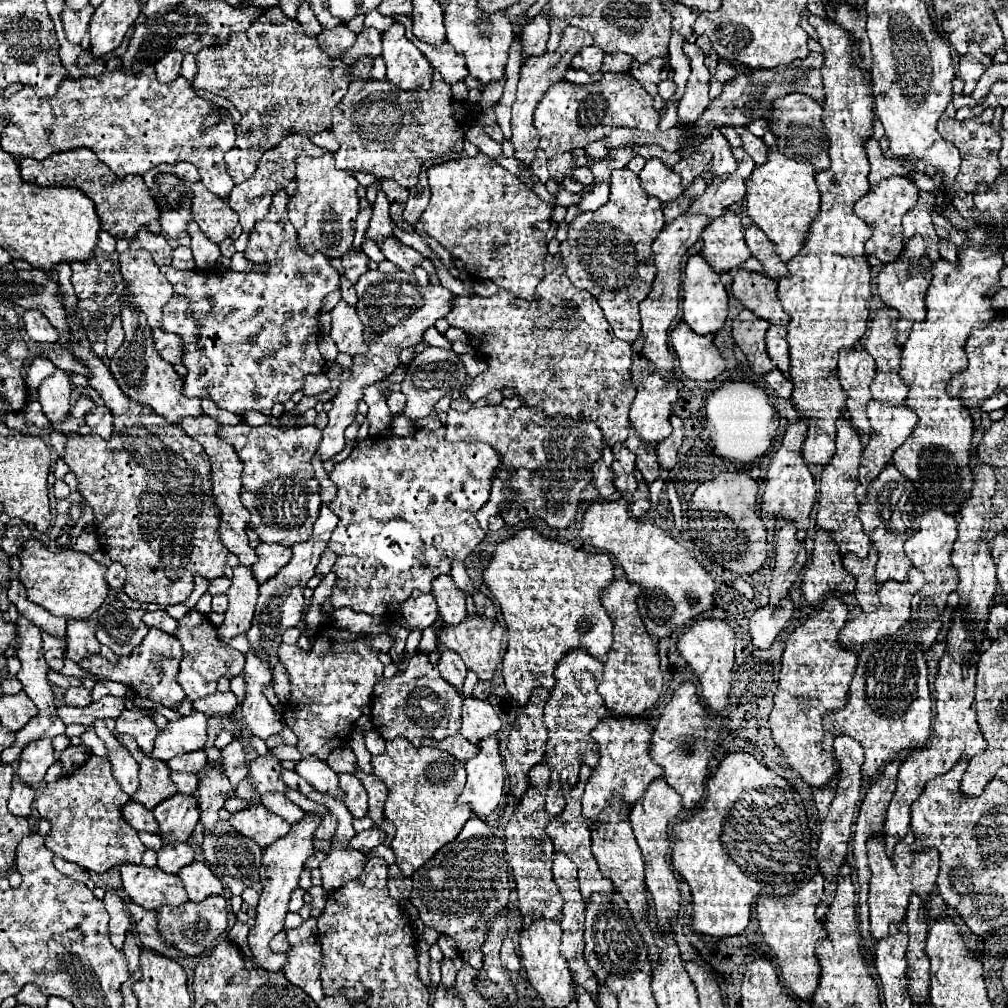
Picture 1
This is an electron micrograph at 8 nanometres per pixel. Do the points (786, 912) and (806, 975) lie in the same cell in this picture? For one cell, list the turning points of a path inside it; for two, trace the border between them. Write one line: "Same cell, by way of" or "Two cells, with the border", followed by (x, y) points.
Same cell, by way of (795, 943)

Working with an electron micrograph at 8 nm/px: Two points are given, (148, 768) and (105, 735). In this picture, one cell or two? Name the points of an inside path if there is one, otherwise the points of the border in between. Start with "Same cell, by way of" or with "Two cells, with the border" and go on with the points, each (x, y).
Two cells, with the border (113, 732), (121, 742), (121, 745), (127, 748), (127, 751), (131, 753), (139, 764), (138, 778), (140, 787), (132, 799)

